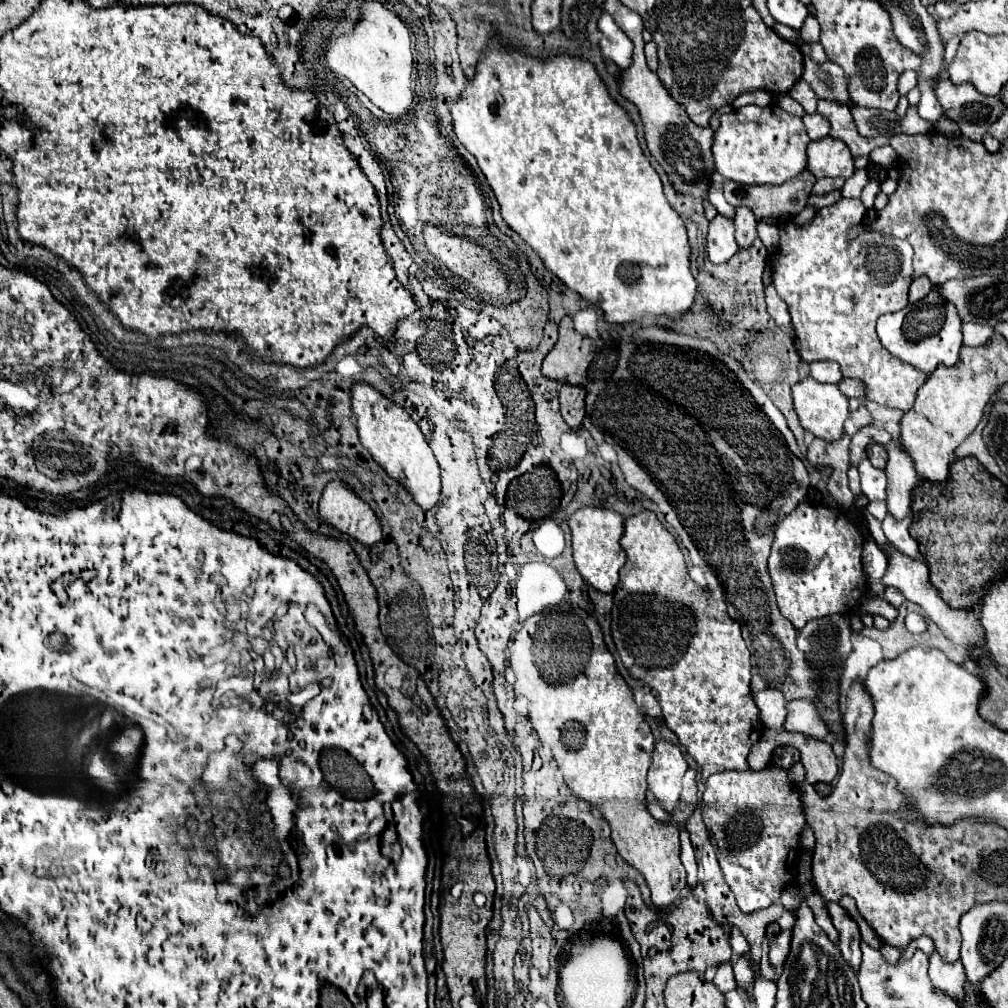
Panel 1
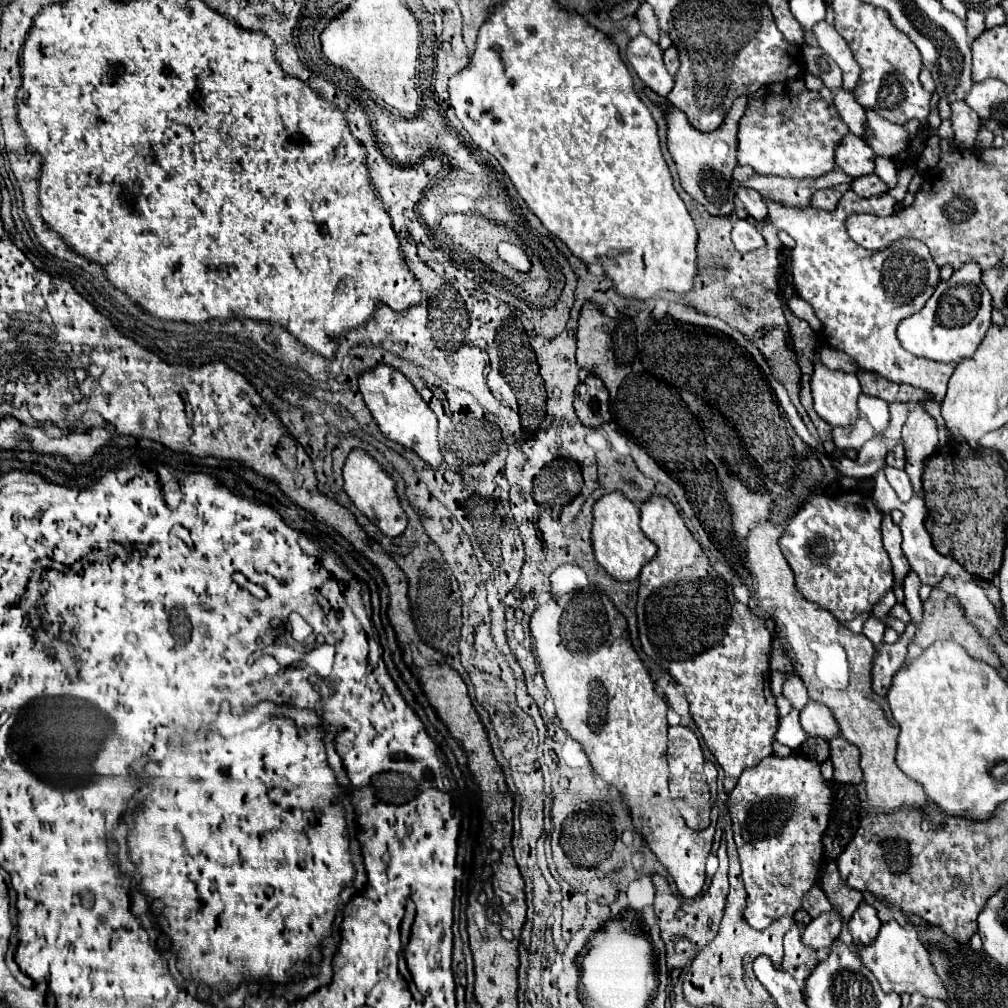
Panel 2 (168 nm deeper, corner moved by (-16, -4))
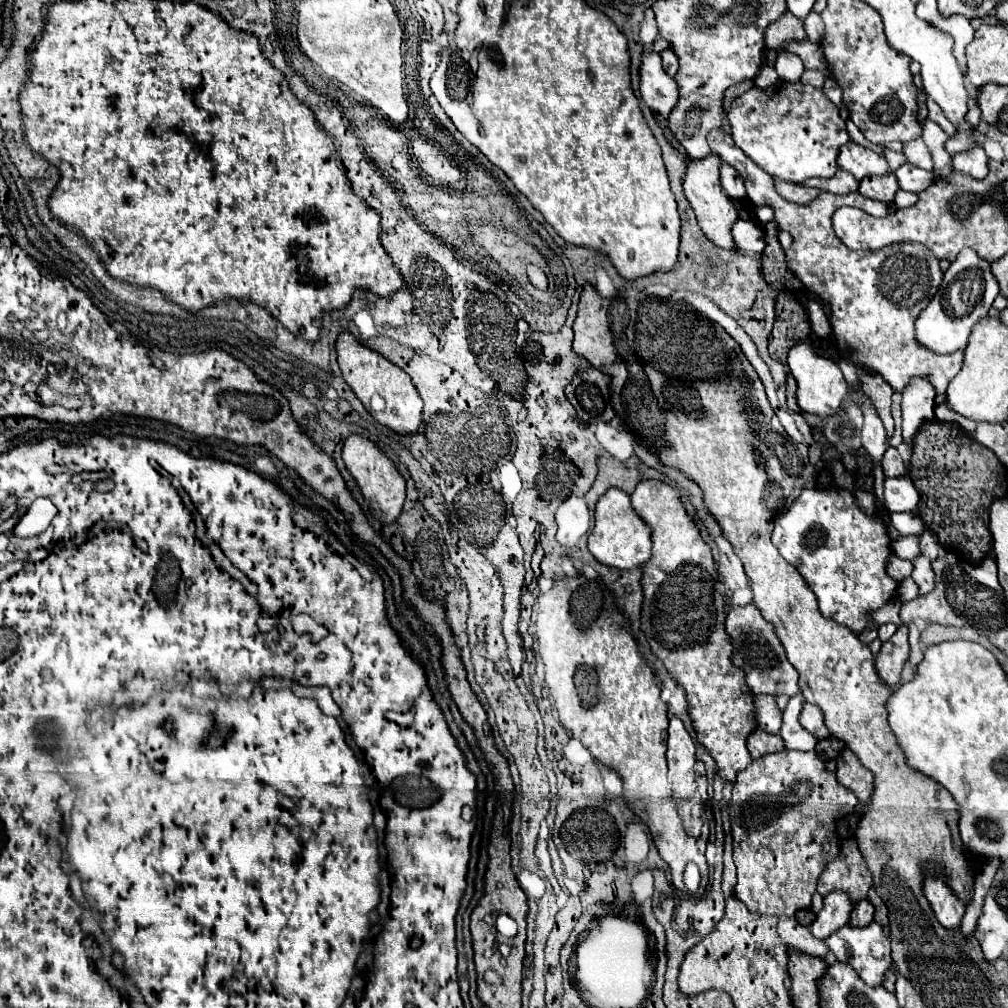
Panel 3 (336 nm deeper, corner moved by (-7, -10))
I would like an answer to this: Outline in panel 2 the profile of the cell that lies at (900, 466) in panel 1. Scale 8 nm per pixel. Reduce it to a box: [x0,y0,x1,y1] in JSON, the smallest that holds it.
[902,403,938,491]

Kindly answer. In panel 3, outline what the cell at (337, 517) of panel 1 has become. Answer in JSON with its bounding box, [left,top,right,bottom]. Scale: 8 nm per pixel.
[341,435,405,525]

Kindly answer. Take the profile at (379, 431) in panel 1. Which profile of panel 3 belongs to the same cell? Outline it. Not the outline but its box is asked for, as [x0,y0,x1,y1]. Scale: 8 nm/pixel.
[337,333,423,435]

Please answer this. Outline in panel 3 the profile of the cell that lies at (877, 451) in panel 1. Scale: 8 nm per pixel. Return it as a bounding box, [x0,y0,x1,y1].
[881,447,905,477]

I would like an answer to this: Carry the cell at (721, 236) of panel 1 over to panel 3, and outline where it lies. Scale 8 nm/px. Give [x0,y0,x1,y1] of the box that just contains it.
[731,219,765,262]

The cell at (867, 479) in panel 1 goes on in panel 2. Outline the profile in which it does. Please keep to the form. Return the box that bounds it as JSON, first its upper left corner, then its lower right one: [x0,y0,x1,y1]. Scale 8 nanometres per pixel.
[886,467,914,501]

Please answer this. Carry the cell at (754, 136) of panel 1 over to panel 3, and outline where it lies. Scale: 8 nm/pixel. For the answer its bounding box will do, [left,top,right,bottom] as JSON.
[729,81,849,183]

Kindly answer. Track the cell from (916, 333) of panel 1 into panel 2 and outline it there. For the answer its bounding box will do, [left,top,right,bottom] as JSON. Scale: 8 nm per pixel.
[898,263,992,363]

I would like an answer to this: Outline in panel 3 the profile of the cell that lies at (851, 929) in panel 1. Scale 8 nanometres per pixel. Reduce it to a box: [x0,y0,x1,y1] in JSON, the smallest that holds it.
[849,899,873,927]

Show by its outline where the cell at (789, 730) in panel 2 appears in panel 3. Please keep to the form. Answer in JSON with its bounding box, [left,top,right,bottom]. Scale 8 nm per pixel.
[779,693,817,751]

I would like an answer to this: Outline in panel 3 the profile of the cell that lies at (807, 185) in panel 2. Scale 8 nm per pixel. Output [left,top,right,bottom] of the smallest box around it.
[801,169,859,195]

